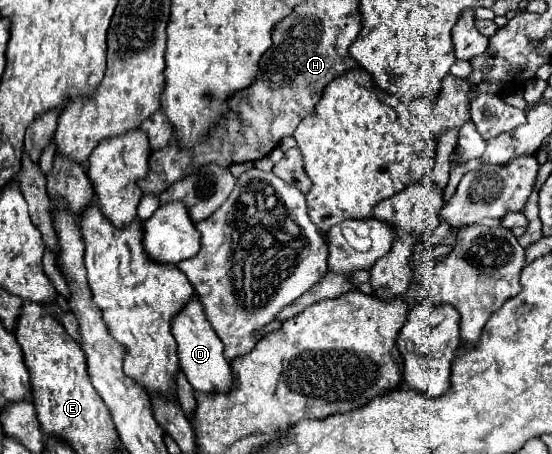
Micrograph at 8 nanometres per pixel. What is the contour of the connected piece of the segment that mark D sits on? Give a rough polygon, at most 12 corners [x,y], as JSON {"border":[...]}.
{"border":[[196,300],[172,320],[194,390],[230,392],[222,342]]}

